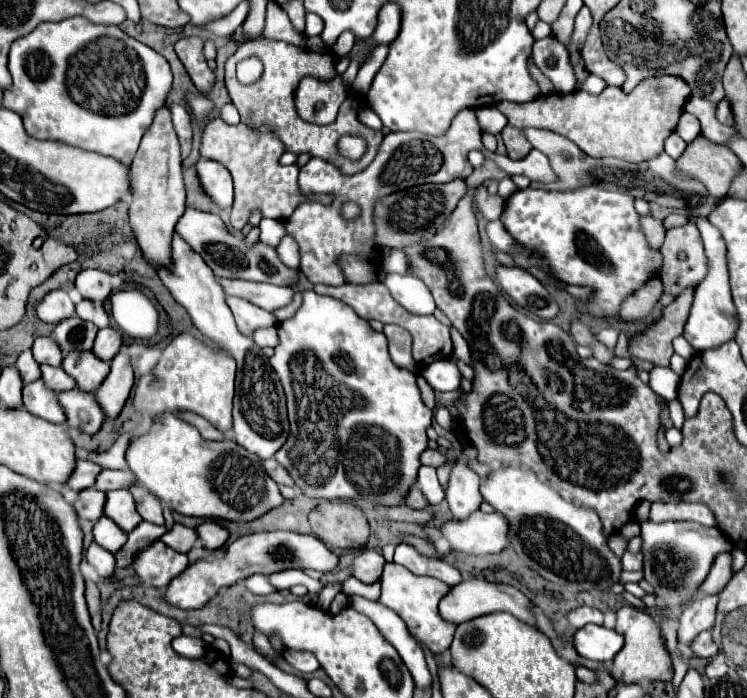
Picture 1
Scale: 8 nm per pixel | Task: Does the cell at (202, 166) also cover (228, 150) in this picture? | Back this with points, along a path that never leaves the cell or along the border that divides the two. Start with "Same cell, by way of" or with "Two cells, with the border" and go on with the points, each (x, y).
Two cells, with the border (201, 158), (212, 159), (213, 161), (222, 163), (231, 172), (234, 181), (234, 203), (231, 210), (228, 212)

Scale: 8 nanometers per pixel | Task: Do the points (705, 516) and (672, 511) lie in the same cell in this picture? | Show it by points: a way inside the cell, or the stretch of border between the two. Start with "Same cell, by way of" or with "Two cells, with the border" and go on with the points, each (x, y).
Same cell, by way of (698, 508)

